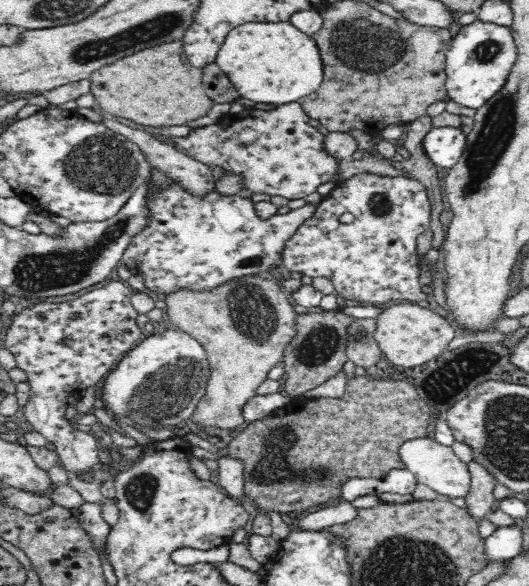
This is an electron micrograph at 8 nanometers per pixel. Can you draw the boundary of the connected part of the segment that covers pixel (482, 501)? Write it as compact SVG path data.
M475 461L468 464L470 472L470 487L464 496L467 514L478 524L481 524L493 508L495 498L491 494L496 482L494 478Z

